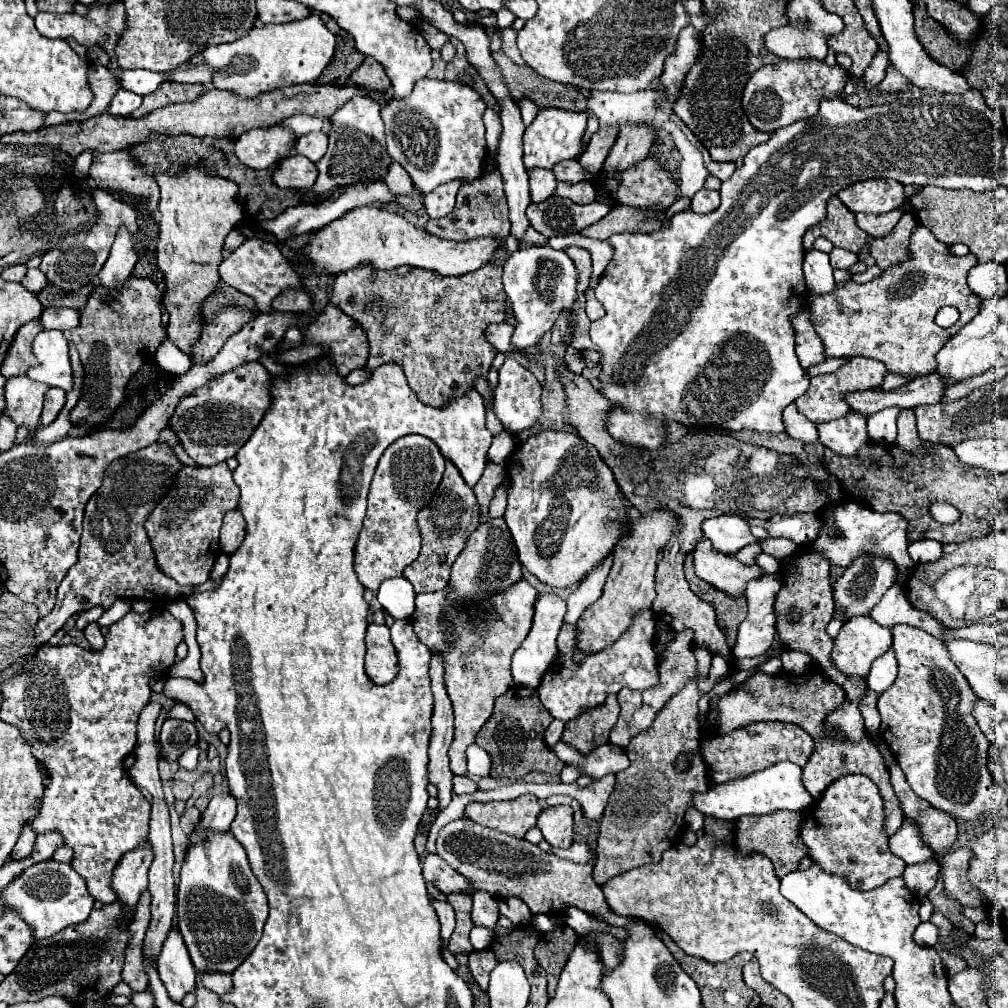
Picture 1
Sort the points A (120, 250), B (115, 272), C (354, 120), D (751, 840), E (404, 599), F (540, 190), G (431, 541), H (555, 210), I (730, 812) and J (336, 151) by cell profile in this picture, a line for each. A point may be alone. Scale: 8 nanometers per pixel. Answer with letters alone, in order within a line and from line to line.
A B
C J
D
E
F
G
H
I

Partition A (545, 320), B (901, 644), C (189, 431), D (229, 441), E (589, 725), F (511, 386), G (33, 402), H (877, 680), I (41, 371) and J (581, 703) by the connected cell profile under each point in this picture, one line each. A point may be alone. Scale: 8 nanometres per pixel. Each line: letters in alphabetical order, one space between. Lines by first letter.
A
B
C D
E
F
G
H
I
J

